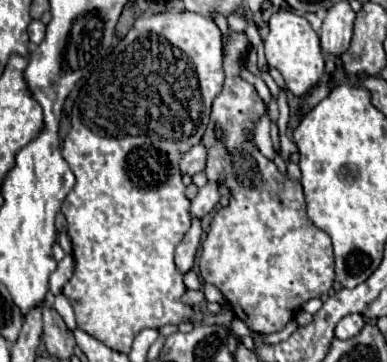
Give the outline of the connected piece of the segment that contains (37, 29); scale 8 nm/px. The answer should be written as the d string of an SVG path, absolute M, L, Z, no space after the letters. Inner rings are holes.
M32 20L32 24L28 26L28 34L30 34L30 40L32 40L32 44L40 44L40 42L44 40L46 26L44 26L40 20Z

